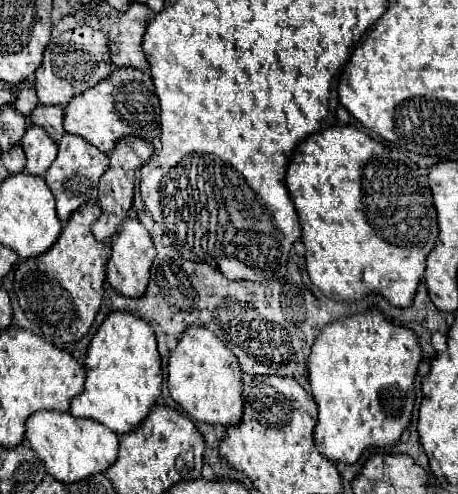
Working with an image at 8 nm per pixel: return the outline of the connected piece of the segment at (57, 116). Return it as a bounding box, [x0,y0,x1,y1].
[28,106,66,142]

